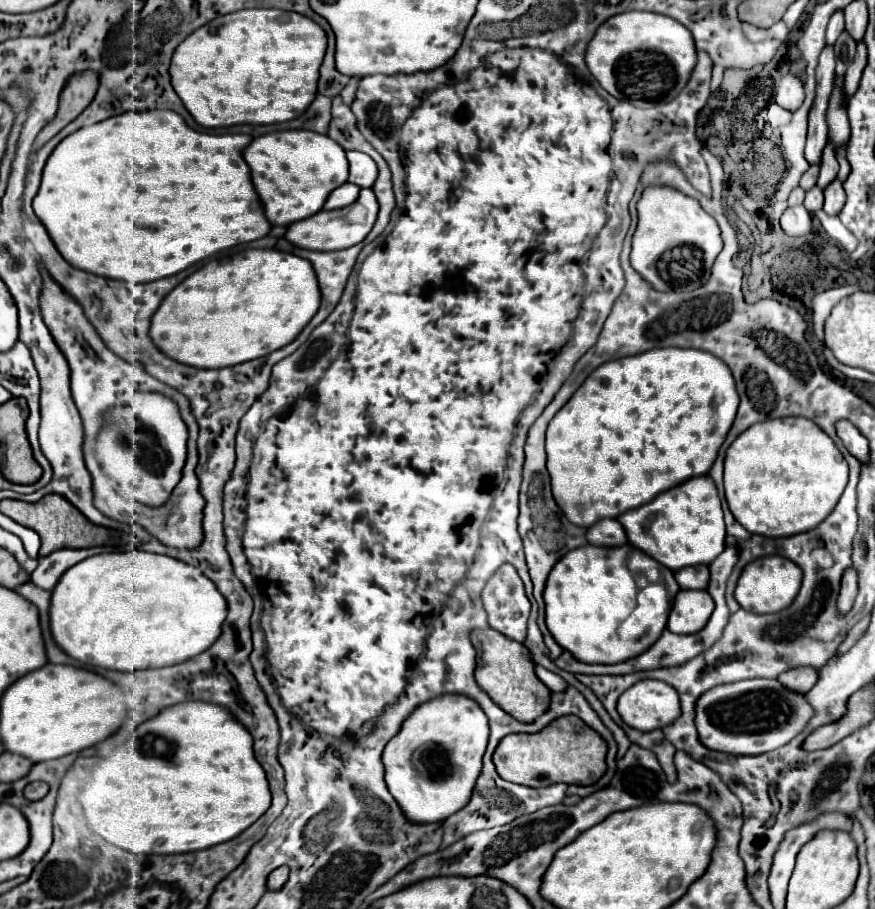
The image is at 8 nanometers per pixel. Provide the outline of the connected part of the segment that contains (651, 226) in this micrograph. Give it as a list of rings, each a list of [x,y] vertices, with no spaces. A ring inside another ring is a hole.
[[[649,186],[641,200],[637,202],[639,224],[633,234],[633,250],[631,250],[631,266],[639,272],[643,280],[647,280],[659,292],[683,290],[683,288],[699,288],[711,276],[711,266],[717,254],[723,250],[723,240],[717,222],[701,210],[699,202],[681,194],[673,188],[653,188]],[[681,246],[689,246],[689,250],[679,250]]]

